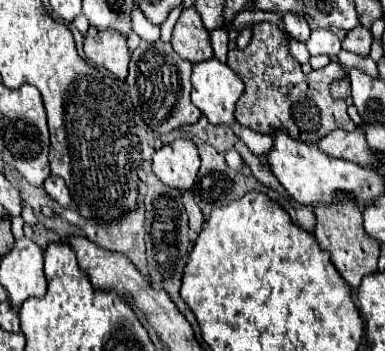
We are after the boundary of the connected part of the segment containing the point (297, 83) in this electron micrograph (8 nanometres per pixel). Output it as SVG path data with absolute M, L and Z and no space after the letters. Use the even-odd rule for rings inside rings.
M256 23L252 27L250 45L246 49L228 51L228 67L234 69L238 73L238 77L244 81L244 93L238 99L238 105L236 105L236 121L240 125L256 131L256 133L274 135L276 131L284 131L290 137L298 139L298 141L314 143L314 141L322 139L324 135L328 135L334 129L346 129L346 131L356 129L354 121L346 113L346 103L344 101L334 101L330 97L330 83L334 79L342 79L346 75L346 71L340 67L340 63L332 61L324 69L310 71L308 75L304 75L302 69L300 69L300 63L290 53L288 37L274 23Z

